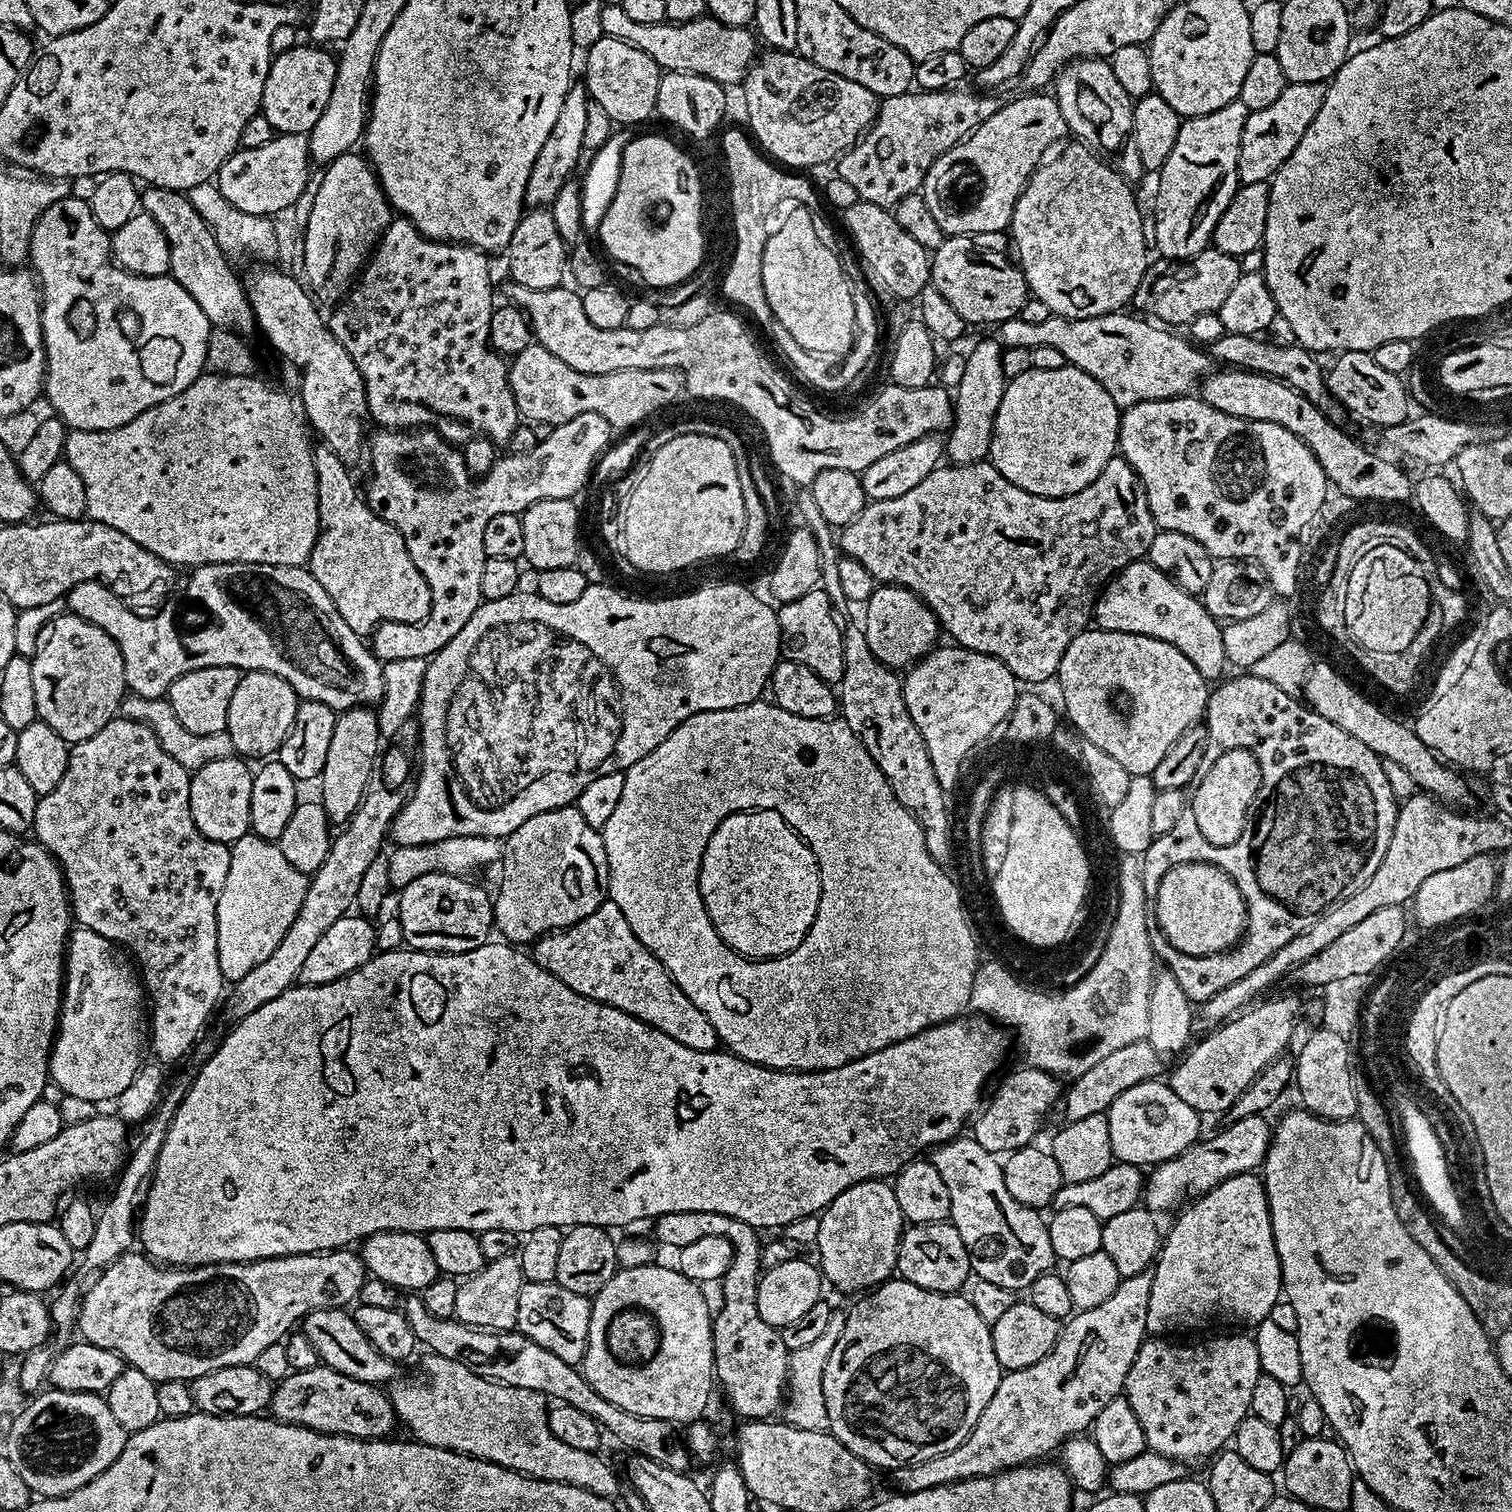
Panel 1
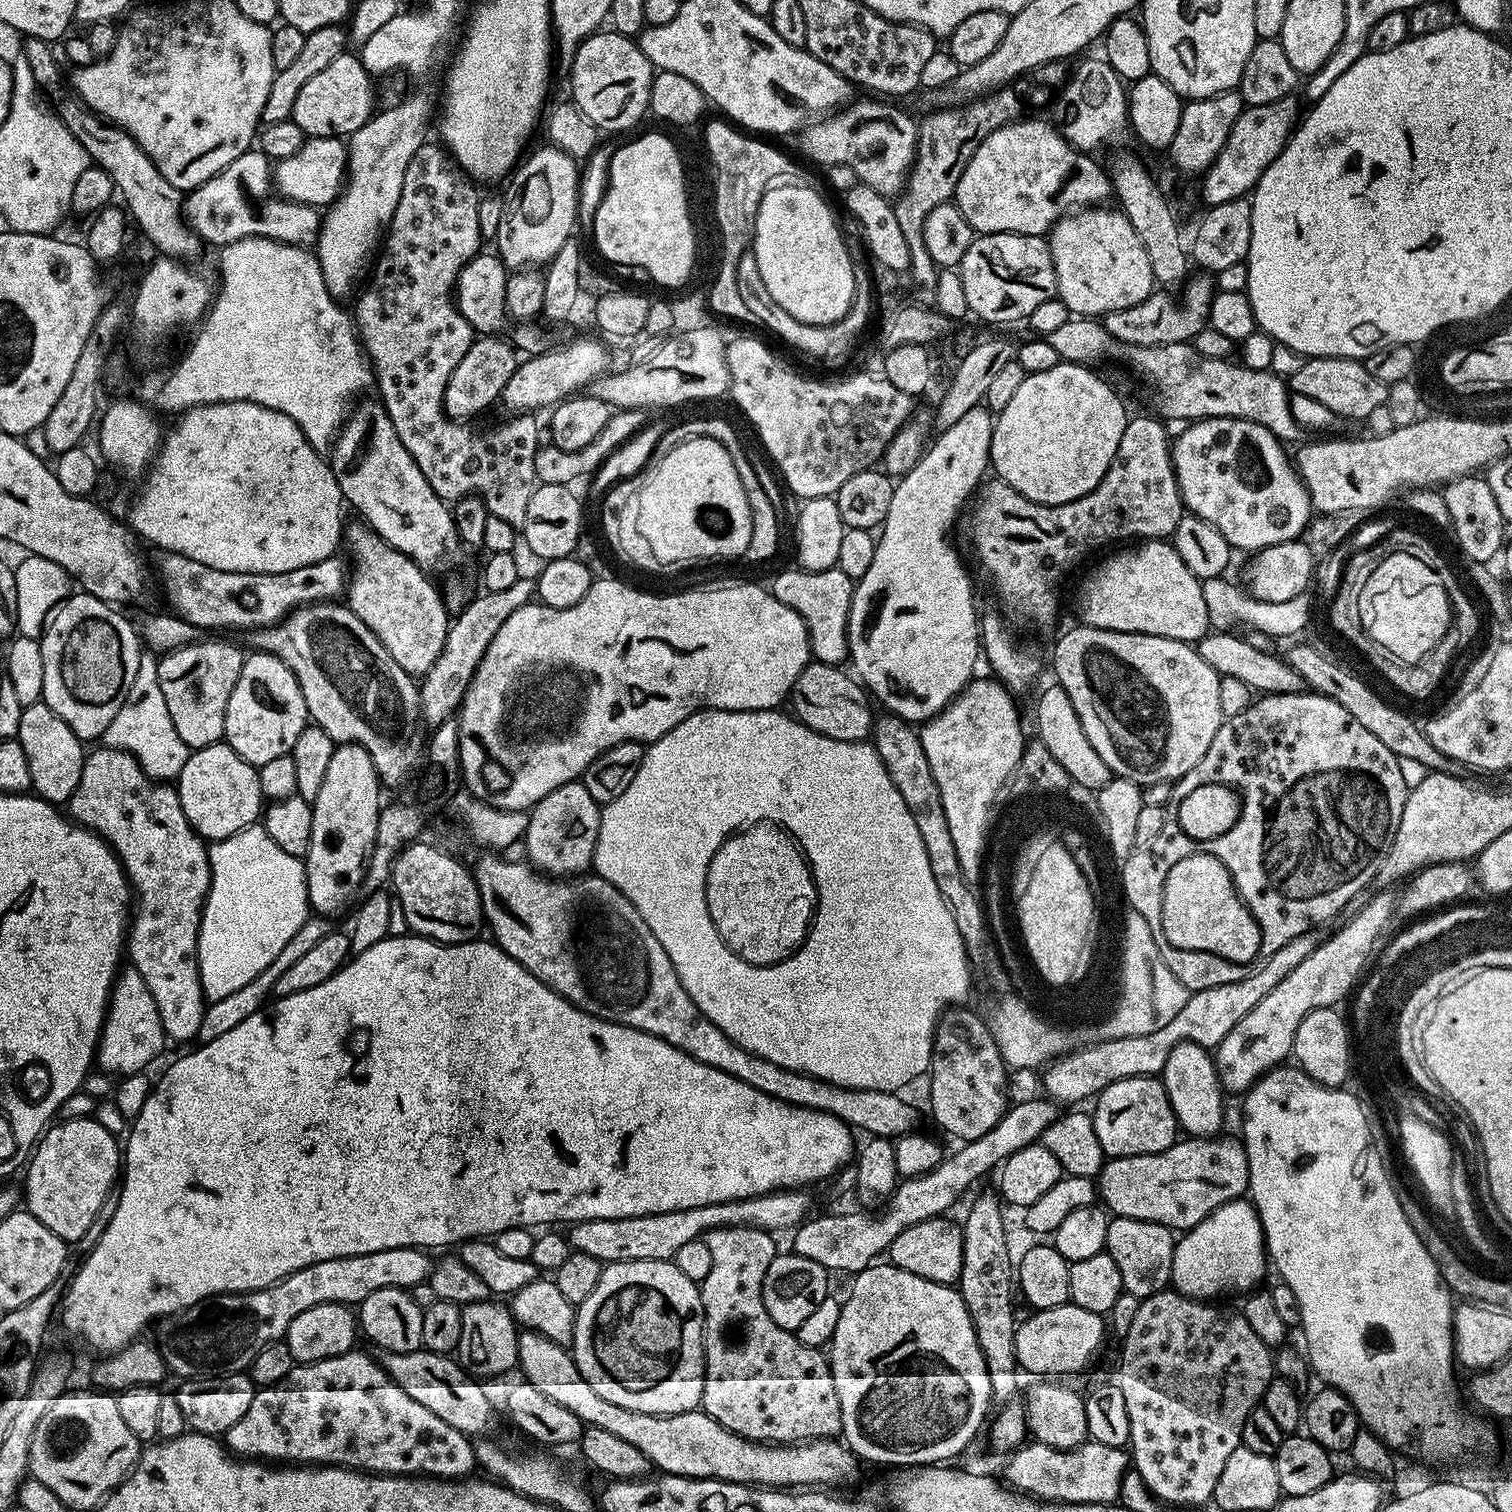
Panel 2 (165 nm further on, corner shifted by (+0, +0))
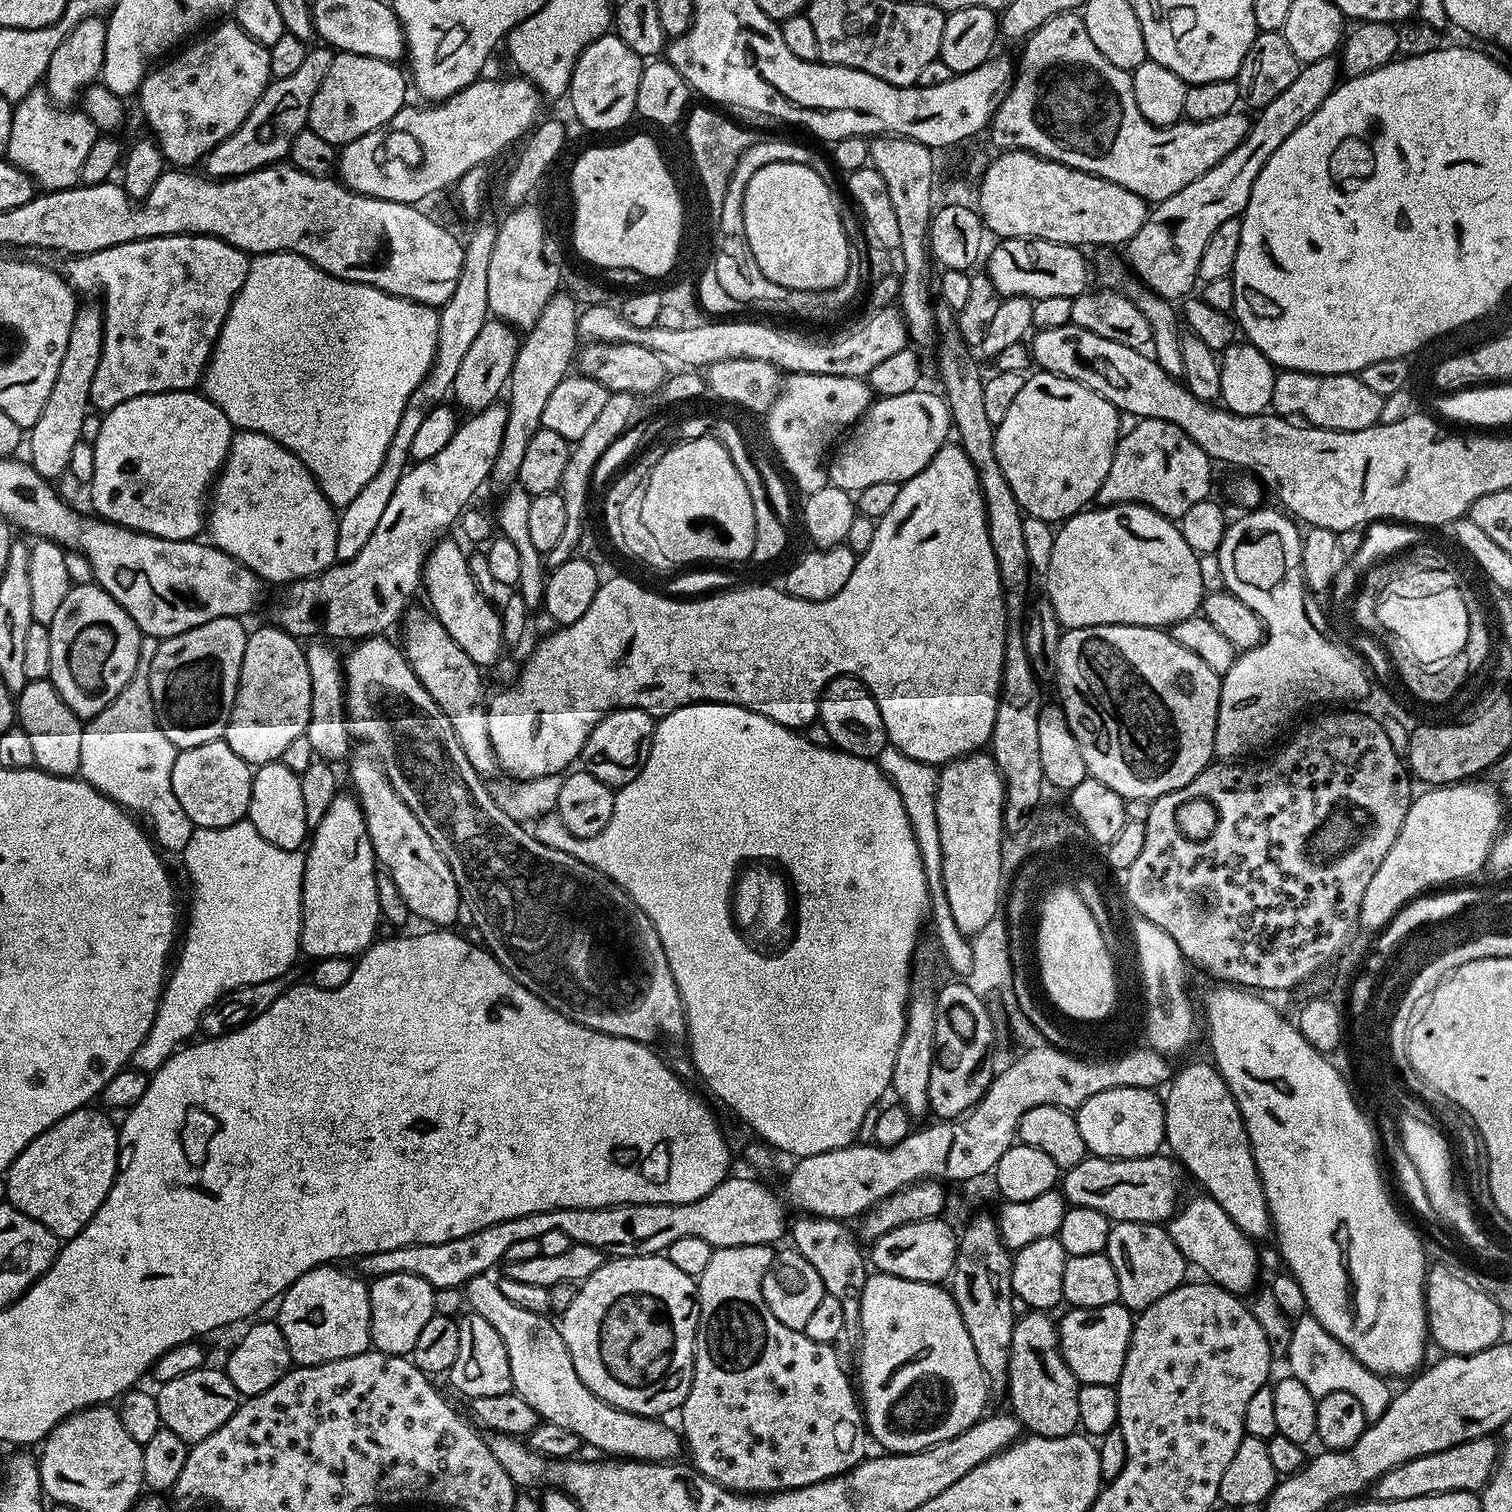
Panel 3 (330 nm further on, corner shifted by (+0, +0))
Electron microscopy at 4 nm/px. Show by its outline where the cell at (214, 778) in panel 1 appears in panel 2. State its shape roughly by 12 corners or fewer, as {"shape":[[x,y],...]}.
{"shape":[[226,743],[197,748],[178,777],[205,841],[261,819],[257,765]]}

